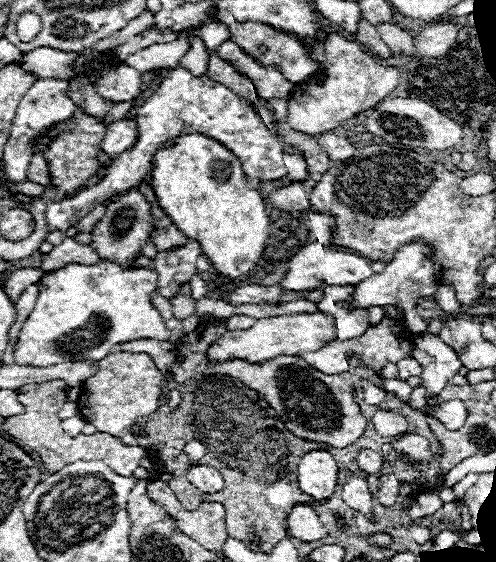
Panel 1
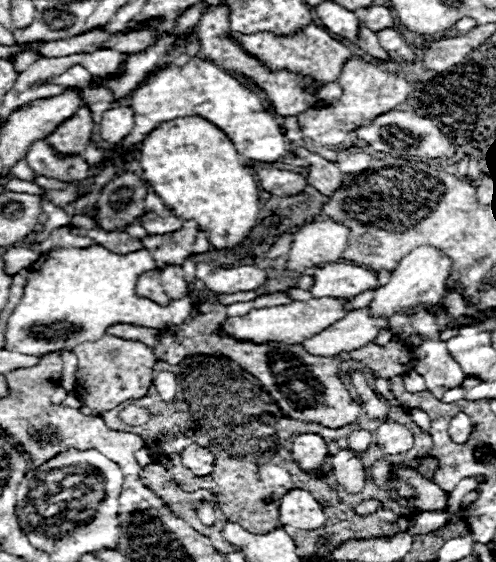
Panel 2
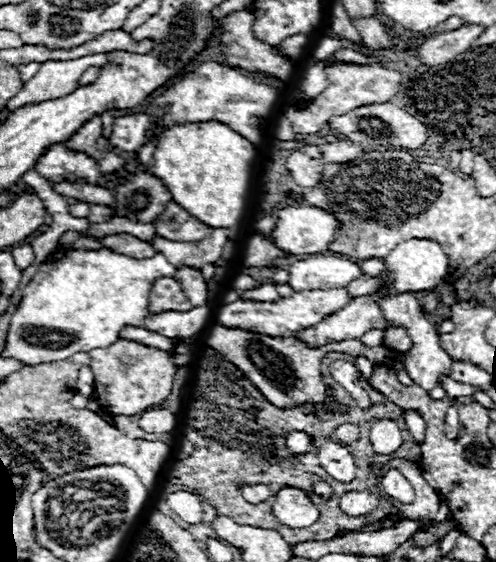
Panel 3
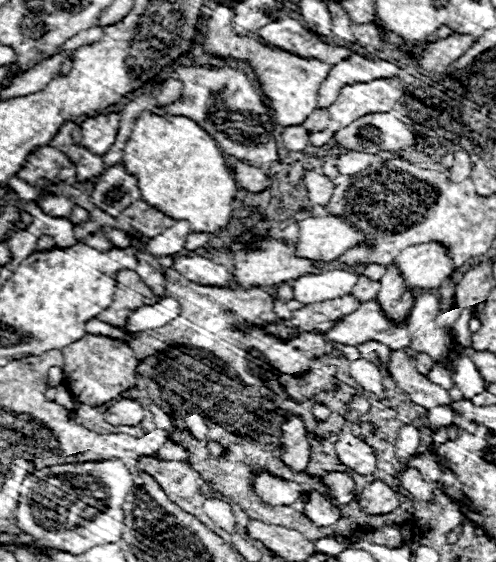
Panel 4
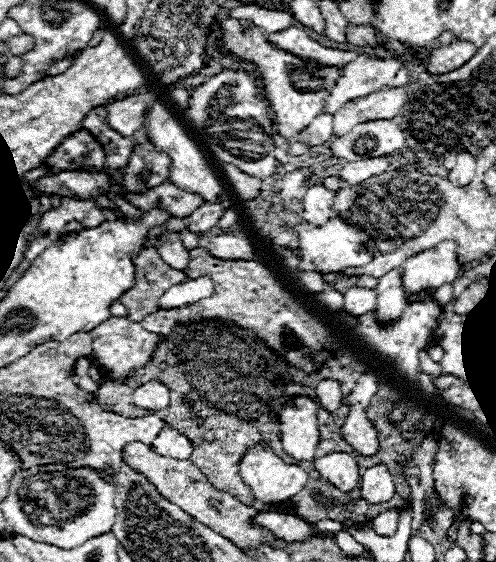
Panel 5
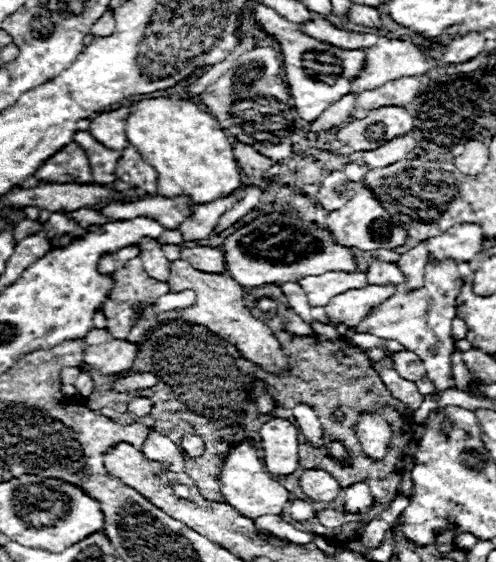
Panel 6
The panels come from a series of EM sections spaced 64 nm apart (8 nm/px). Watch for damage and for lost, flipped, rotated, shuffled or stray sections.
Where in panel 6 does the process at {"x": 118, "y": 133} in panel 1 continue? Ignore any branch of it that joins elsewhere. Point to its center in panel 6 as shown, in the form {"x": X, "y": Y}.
{"x": 109, "y": 129}

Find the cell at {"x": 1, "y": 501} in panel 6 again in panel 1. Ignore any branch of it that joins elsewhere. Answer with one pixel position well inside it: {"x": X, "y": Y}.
{"x": 79, "y": 516}

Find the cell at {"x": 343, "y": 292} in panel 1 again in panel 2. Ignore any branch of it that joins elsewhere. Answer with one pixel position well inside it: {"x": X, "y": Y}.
{"x": 364, "y": 299}

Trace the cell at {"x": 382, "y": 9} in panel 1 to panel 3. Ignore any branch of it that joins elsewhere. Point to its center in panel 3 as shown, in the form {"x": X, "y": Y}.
{"x": 359, "y": 4}

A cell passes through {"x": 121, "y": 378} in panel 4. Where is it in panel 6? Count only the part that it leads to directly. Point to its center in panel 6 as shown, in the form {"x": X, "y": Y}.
{"x": 107, "y": 355}

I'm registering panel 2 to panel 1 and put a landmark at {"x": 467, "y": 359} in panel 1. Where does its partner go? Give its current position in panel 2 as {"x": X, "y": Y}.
{"x": 473, "y": 374}

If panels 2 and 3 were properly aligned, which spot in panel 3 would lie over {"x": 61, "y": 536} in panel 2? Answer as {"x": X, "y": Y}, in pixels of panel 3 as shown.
{"x": 88, "y": 547}

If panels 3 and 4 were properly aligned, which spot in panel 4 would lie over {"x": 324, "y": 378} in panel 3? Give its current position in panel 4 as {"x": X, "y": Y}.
{"x": 347, "y": 378}

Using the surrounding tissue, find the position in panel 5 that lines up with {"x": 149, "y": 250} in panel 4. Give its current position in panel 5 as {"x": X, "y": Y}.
{"x": 177, "y": 233}

